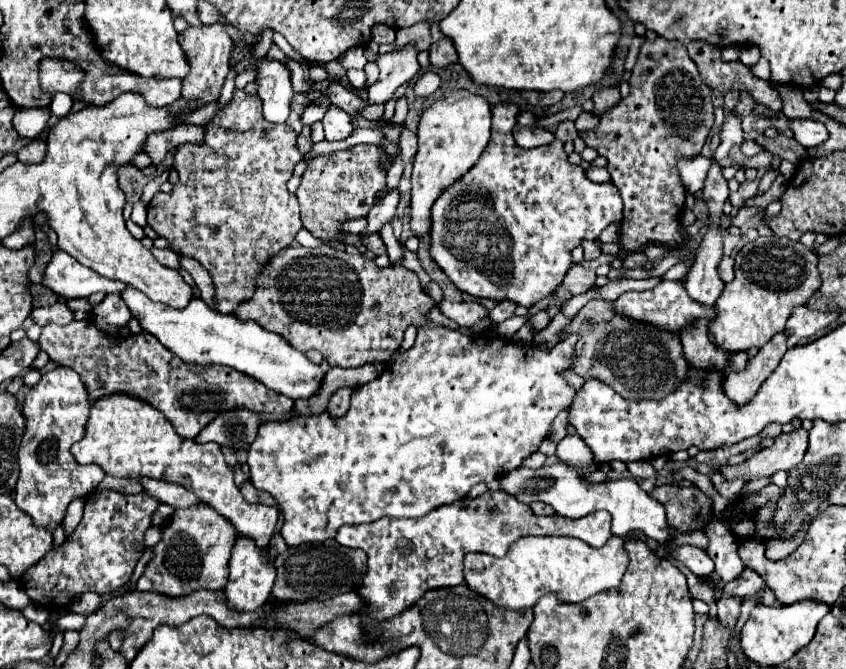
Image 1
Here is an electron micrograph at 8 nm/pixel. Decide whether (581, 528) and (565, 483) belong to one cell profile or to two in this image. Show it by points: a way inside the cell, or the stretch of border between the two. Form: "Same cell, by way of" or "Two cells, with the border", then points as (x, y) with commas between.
Two cells, with the border (556, 514), (568, 517), (569, 519), (580, 519), (595, 511), (608, 511), (608, 514), (611, 514), (612, 517), (613, 536)

